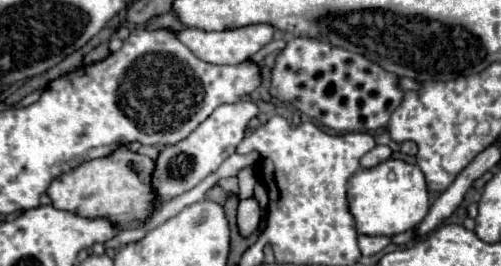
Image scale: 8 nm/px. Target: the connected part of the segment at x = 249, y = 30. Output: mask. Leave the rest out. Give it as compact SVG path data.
M247 25L239 29L227 29L227 31L201 31L201 29L183 29L177 37L183 45L191 49L195 57L201 61L209 61L215 65L235 65L247 61L251 55L255 55L263 45L267 45L273 39L275 29L271 25Z

